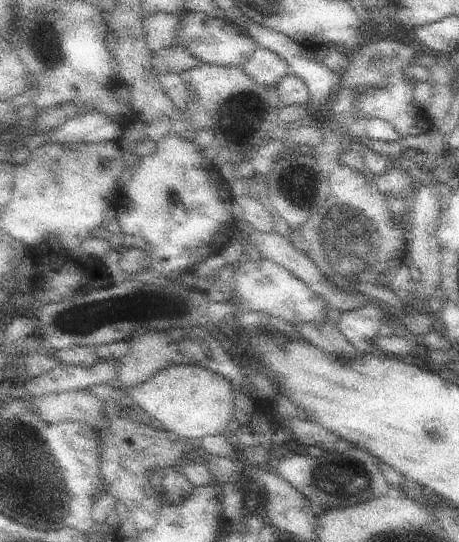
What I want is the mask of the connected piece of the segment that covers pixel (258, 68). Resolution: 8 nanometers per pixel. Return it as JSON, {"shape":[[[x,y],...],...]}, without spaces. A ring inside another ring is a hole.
{"shape":[[[264,46],[256,48],[243,68],[248,73],[248,77],[252,77],[254,81],[258,82],[258,85],[265,88],[278,85],[291,72],[287,61]]]}

